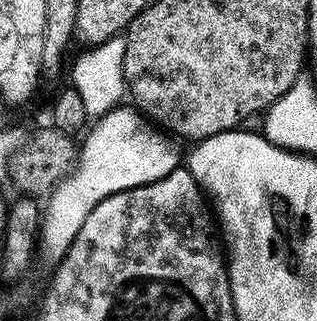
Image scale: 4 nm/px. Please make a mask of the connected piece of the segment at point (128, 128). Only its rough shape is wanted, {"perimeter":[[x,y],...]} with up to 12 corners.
{"perimeter":[[135,106],[105,110],[49,193],[38,247],[68,253],[102,199],[182,163]]}

